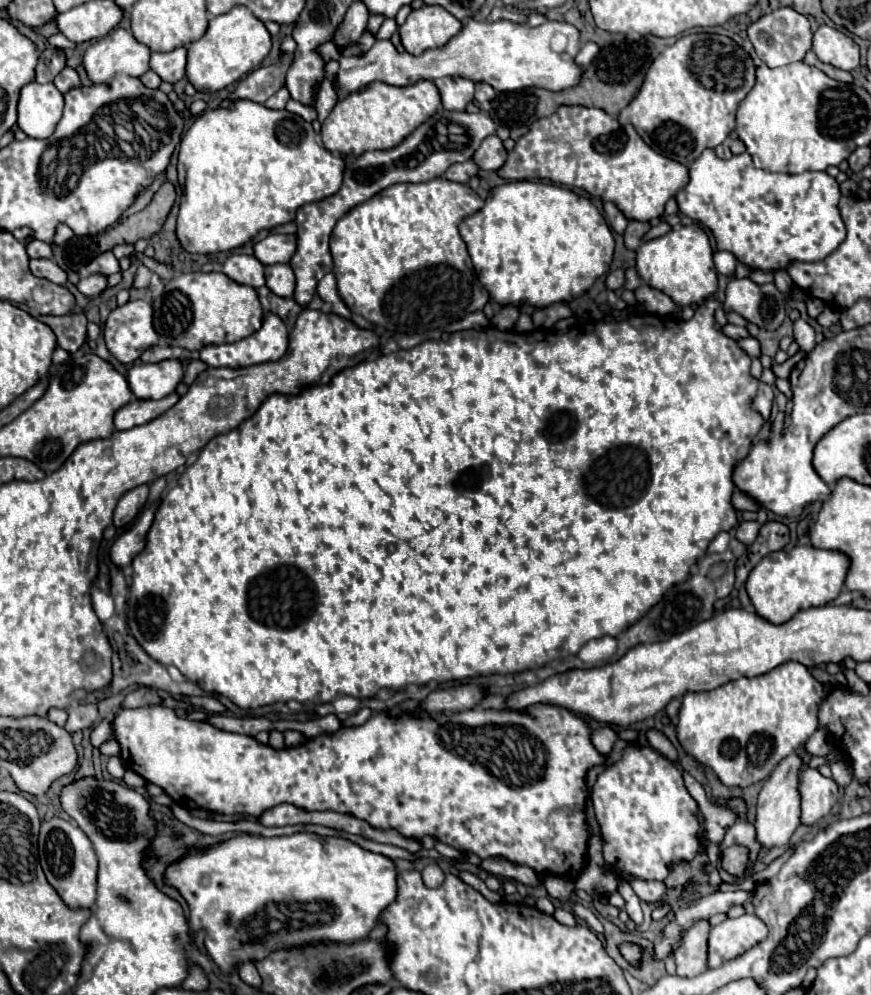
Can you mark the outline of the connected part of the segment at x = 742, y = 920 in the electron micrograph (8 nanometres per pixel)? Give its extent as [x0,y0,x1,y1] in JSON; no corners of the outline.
[708,915,768,967]

